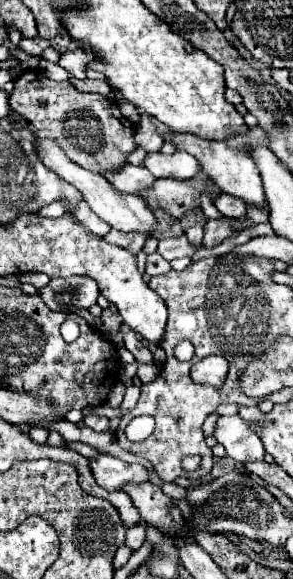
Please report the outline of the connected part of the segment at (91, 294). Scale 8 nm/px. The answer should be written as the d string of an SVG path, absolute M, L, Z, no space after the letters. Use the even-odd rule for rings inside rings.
M66 277L52 279L44 289L40 289L42 301L52 311L64 311L64 307L88 309L96 303L100 291L98 285L88 277Z

